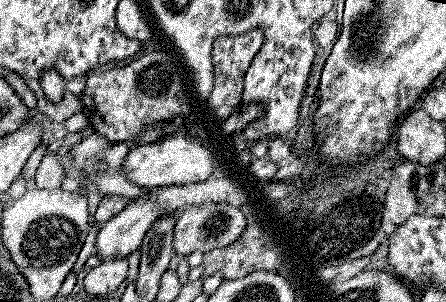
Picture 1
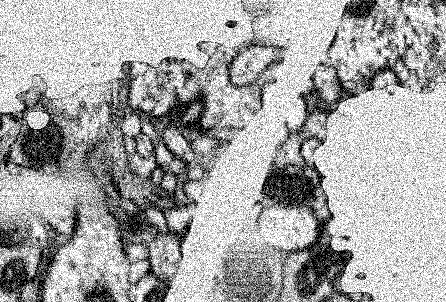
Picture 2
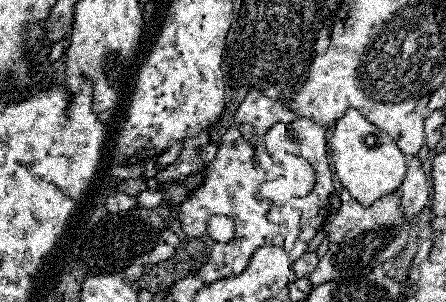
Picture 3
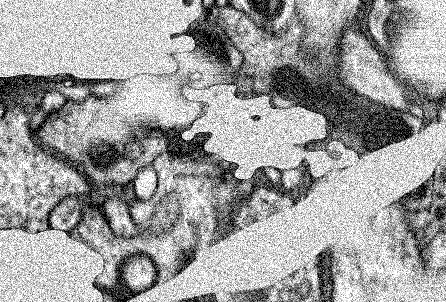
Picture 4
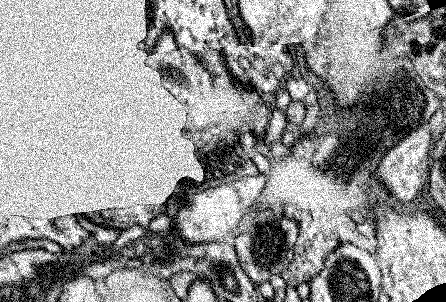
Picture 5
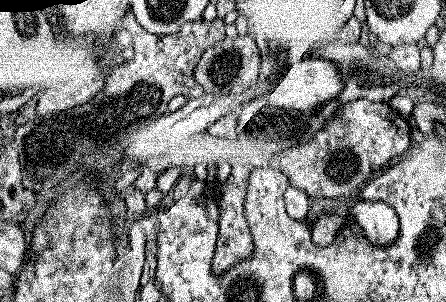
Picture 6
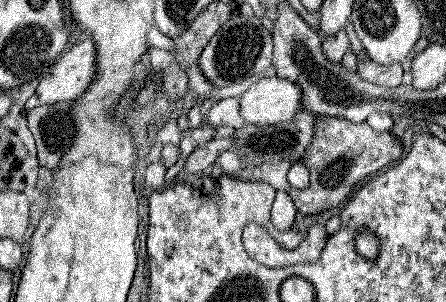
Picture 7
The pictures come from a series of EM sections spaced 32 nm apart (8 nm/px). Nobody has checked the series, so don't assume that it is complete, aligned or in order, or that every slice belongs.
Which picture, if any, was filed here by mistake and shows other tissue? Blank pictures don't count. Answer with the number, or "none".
3

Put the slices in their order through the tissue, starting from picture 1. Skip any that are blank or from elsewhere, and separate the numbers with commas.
1, 6, 5, 4, 2, 7

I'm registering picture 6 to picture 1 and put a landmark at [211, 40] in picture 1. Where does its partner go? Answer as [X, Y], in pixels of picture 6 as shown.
[260, 256]

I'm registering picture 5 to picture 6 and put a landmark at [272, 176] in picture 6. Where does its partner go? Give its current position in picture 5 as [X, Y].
[196, 120]

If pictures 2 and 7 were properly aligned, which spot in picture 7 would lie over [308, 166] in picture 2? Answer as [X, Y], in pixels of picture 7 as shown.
[293, 162]

